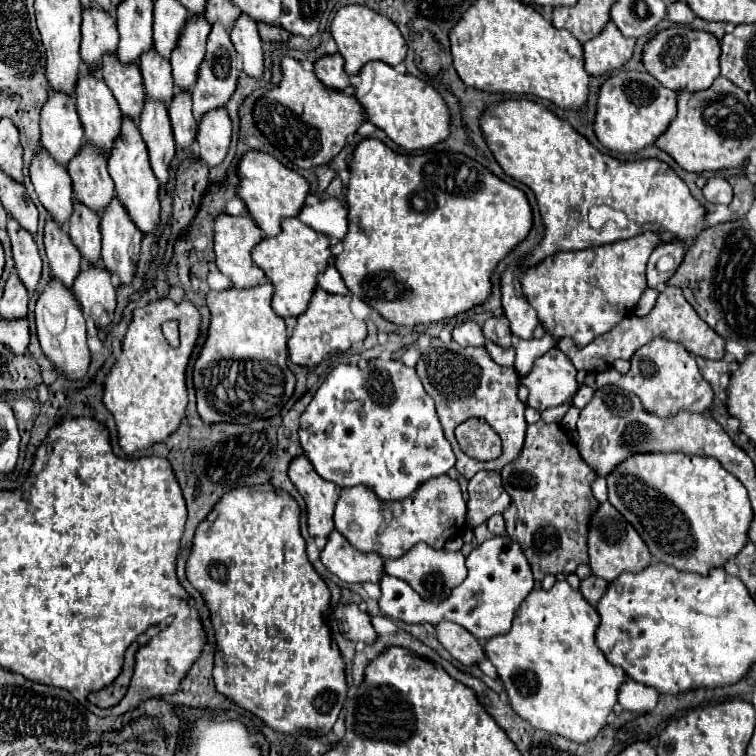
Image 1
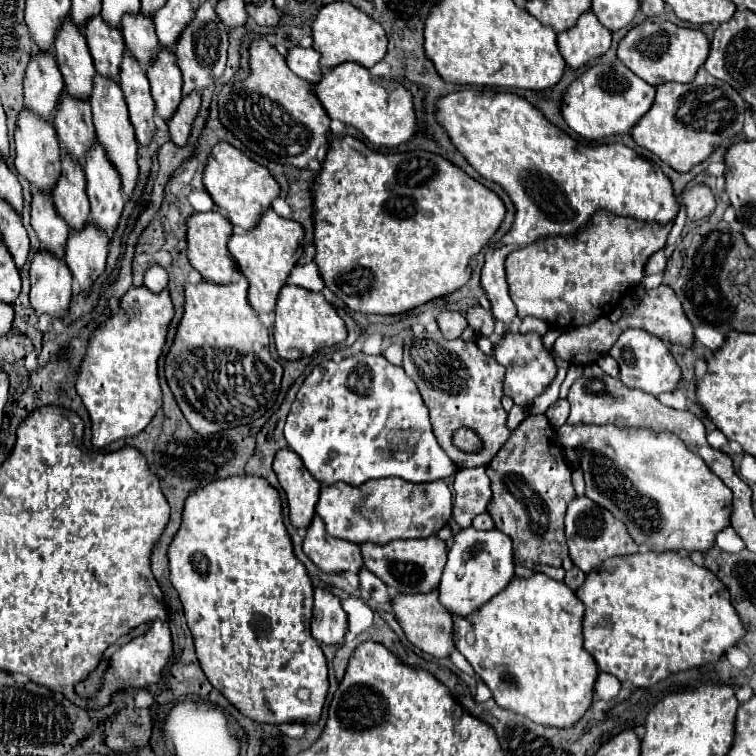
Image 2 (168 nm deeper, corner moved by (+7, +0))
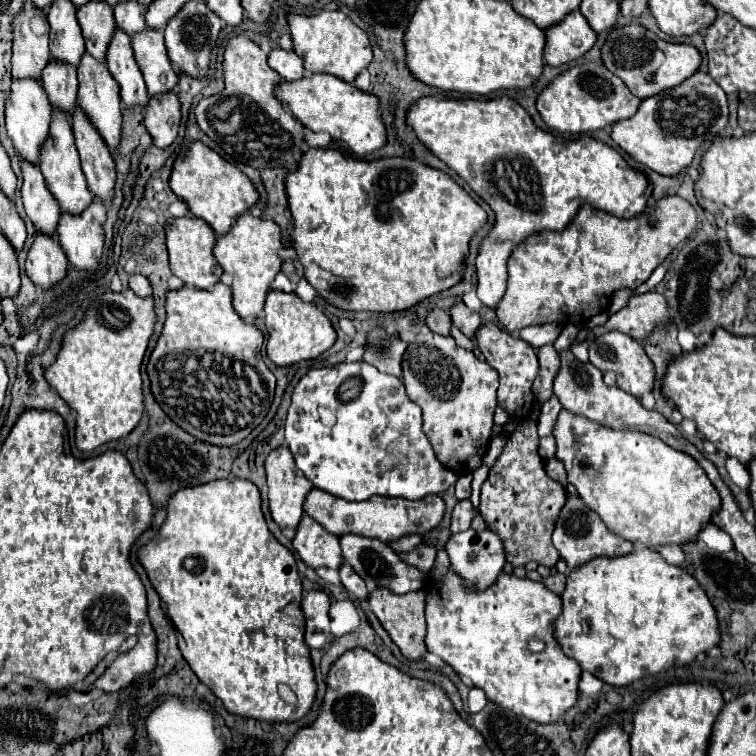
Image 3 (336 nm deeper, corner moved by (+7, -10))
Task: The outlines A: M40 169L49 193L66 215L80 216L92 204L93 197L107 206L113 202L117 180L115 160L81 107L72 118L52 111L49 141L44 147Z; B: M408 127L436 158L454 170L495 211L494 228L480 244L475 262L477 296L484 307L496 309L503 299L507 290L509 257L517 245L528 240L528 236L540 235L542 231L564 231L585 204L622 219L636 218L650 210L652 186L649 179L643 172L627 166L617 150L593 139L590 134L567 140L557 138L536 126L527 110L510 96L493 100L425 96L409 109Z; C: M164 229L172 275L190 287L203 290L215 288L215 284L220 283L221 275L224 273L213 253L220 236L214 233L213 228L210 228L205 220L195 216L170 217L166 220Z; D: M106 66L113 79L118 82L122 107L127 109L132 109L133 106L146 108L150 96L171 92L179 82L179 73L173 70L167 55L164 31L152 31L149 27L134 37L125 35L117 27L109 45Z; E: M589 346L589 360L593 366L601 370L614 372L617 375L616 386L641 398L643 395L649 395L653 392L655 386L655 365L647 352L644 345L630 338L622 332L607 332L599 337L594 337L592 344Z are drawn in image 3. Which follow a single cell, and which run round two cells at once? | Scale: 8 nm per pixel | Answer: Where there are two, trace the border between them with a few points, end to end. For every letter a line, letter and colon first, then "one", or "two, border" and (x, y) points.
A: two, border (71, 118), (71, 130), (79, 156), (81, 171), (84, 175), (86, 186), (93, 196)
B: one
C: one
D: two, border (131, 37), (130, 46), (133, 50), (134, 60), (142, 75), (149, 97)
E: one

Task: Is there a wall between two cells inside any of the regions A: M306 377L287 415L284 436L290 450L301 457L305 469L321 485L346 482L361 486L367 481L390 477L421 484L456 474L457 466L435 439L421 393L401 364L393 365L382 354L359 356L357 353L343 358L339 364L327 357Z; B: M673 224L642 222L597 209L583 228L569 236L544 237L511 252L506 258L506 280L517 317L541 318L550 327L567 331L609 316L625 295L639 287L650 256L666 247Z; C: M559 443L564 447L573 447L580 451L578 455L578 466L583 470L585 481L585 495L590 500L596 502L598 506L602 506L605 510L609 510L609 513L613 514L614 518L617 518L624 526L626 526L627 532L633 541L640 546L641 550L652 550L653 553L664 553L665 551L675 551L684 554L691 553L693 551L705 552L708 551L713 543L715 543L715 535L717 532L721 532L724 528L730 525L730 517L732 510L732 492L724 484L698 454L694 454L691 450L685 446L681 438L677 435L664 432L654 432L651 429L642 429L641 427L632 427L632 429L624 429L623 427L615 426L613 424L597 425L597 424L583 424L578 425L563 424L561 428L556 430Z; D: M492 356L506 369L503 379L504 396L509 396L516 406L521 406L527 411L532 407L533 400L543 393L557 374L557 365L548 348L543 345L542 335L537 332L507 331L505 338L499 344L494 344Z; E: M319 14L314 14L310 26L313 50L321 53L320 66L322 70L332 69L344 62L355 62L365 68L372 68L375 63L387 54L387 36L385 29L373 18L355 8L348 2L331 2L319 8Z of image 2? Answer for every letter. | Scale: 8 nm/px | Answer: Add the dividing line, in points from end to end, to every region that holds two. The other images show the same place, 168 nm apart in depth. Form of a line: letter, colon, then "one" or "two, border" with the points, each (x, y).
A: one
B: one
C: one
D: one
E: one

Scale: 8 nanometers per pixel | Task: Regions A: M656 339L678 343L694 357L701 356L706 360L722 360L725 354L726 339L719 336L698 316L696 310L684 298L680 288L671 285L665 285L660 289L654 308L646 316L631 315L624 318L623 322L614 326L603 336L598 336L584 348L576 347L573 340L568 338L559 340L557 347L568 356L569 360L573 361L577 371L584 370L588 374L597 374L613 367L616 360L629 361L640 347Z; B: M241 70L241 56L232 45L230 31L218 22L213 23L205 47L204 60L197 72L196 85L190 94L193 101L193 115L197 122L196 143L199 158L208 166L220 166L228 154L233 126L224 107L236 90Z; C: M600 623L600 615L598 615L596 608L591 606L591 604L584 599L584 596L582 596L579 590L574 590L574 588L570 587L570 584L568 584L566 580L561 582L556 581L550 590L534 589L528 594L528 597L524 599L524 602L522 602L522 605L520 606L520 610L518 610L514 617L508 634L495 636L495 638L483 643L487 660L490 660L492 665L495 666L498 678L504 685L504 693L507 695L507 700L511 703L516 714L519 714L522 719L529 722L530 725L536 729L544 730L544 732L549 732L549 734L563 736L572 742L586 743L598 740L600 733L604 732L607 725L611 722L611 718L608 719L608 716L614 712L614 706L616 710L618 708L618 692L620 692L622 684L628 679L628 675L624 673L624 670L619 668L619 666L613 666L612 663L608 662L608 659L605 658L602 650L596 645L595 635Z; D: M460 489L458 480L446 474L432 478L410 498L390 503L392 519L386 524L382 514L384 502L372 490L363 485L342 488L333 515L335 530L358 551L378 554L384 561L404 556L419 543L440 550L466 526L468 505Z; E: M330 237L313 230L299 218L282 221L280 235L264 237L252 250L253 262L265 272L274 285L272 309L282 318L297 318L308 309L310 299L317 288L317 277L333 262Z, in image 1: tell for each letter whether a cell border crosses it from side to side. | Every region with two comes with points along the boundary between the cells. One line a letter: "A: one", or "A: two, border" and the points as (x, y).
A: one
B: two, border (223, 108), (211, 109), (197, 123)
C: one
D: one
E: one

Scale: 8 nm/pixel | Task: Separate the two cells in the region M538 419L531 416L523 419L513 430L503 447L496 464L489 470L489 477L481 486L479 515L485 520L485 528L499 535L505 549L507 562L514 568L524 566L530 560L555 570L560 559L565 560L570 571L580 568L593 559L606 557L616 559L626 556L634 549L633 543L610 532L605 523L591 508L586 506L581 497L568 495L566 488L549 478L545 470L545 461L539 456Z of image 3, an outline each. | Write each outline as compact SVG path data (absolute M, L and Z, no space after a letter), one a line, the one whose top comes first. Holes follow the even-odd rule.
M530 416L519 421L481 486L478 511L485 520L485 528L501 538L507 562L514 568L525 567L533 560L555 570L561 555L553 545L552 535L568 492L559 482L549 478L545 470L546 460L539 456L539 439L538 419Z
M571 495L567 496L565 507L561 510L552 541L570 571L600 557L616 559L619 556L626 556L634 549L633 543L610 532L601 518L586 506L581 497Z

